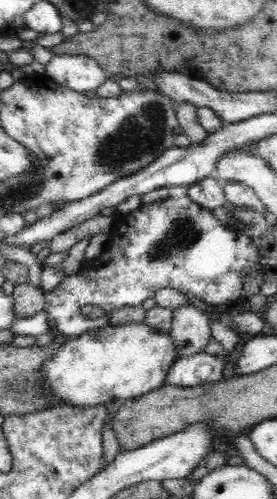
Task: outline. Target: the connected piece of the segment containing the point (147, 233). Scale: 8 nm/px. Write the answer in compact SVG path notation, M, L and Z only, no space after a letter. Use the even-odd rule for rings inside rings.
M183 190L178 191L175 198L168 196L151 204L142 203L128 214L118 215L117 224L113 228L108 234L105 250L96 258L98 266L90 266L88 272L65 276L54 290L45 293L43 310L48 313L48 321L67 338L105 327L115 310L142 307L148 298L155 298L161 288L172 288L209 305L228 304L233 307L244 299L242 286L246 274L258 268L258 249L250 237L240 230L228 229L213 212L200 207ZM90 304L100 306L106 311L105 314L93 320L82 314L82 306Z

